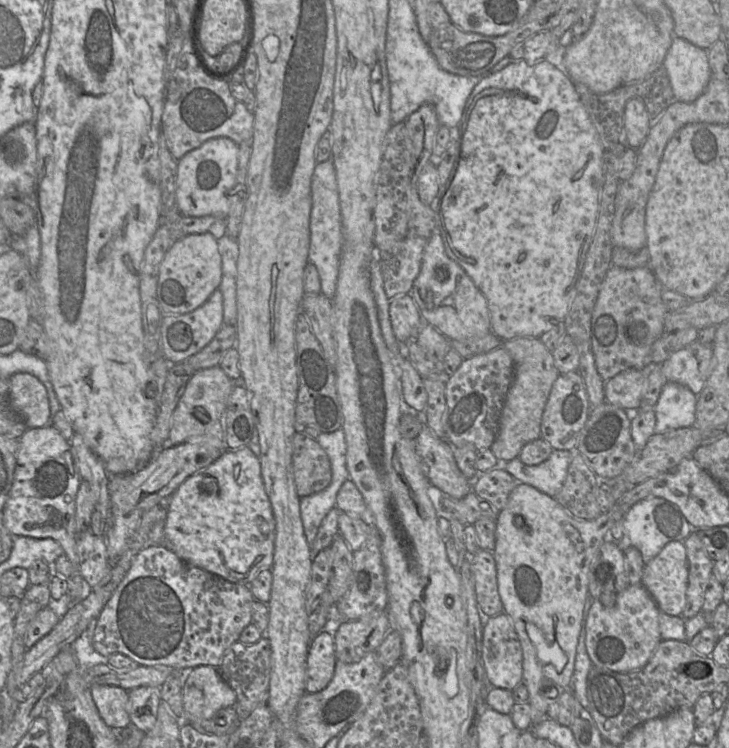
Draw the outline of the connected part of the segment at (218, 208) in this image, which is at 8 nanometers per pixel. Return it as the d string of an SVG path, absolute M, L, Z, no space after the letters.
M227 137L212 138L177 162L176 200L182 216L227 218L237 203L239 145Z

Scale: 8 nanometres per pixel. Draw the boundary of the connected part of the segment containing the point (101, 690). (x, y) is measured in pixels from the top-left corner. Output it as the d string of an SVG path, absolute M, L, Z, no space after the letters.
M95 684L90 687L92 699L105 724L122 731L130 724L127 712L128 691L117 686Z

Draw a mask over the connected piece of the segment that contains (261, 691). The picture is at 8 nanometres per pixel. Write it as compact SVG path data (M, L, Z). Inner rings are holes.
M265 635L254 644L243 644L238 640L223 656L218 670L223 680L236 694L236 706L241 720L245 719L259 703L268 701L270 659L270 642Z

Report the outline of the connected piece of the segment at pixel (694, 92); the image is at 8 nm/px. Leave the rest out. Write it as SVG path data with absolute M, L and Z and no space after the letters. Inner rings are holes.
M676 36L662 66L669 76L674 101L695 101L712 77L707 50Z

